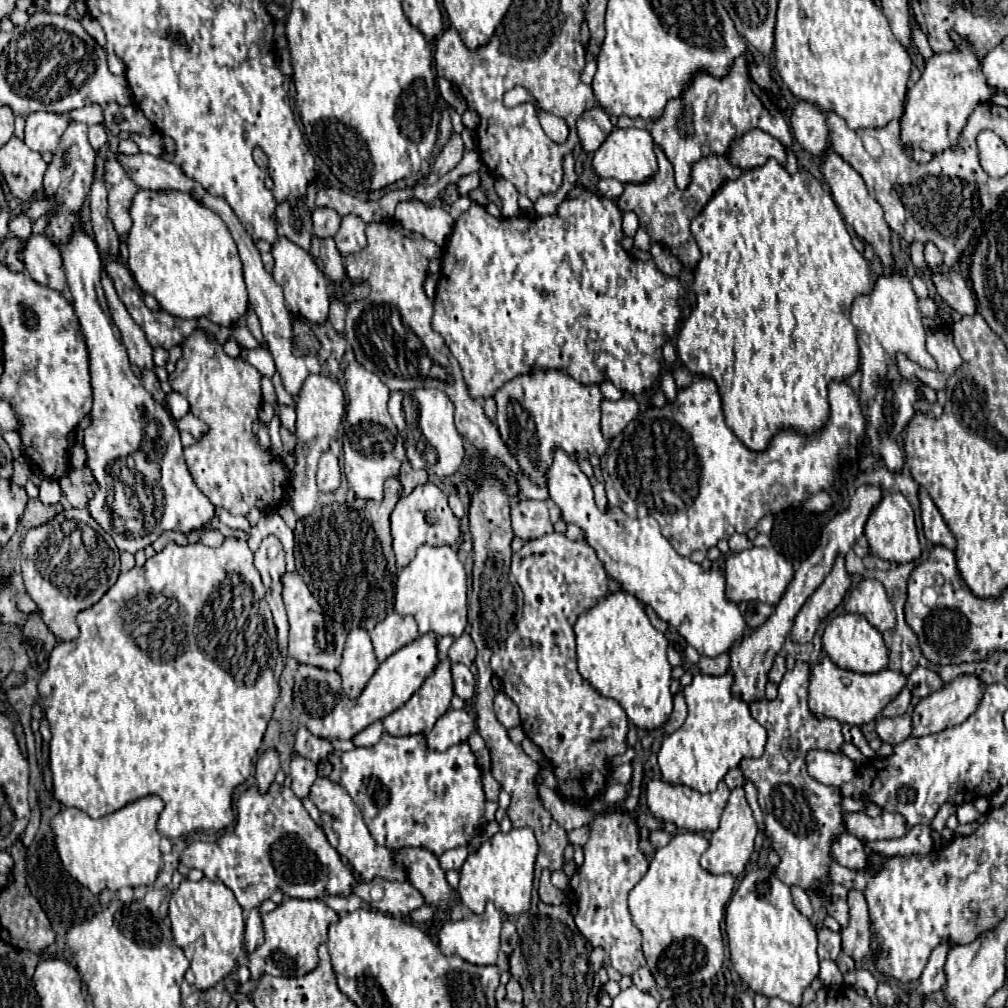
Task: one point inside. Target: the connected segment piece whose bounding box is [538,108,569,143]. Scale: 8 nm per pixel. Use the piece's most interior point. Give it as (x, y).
(556, 129)

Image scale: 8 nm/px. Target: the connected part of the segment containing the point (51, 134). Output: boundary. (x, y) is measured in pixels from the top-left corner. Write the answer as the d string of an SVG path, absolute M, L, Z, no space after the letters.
M35 111L27 117L27 123L25 123L25 143L33 151L53 153L67 125L69 125L69 119L65 115Z

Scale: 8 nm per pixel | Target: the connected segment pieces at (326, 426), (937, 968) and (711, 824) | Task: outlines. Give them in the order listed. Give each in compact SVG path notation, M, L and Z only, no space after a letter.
M311 375L303 383L303 389L297 399L297 465L291 471L291 505L293 511L299 519L305 519L315 513L317 507L317 483L315 483L315 473L317 473L317 461L323 451L329 449L331 439L337 437L337 429L341 425L341 419L345 415L345 393L337 379L331 379L327 375Z
M939 943L933 953L931 953L931 959L925 967L925 971L921 973L921 979L919 979L919 987L915 989L917 993L921 993L923 997L929 997L933 991L939 991L945 983L945 961L947 961L947 951L949 951L949 943Z
M647 771L647 785L645 785L645 797L647 797L647 807L651 815L659 821L671 821L677 825L679 831L715 831L719 827L719 819L723 813L723 807L729 799L729 789L721 781L715 793L699 793L687 785L673 785L663 781L655 771Z

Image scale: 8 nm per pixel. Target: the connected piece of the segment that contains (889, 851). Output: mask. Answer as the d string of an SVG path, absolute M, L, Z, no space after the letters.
M915 825L907 835L899 839L887 839L887 841L873 841L867 843L873 851L879 851L887 857L893 855L927 855L934 849L931 838L931 825Z

